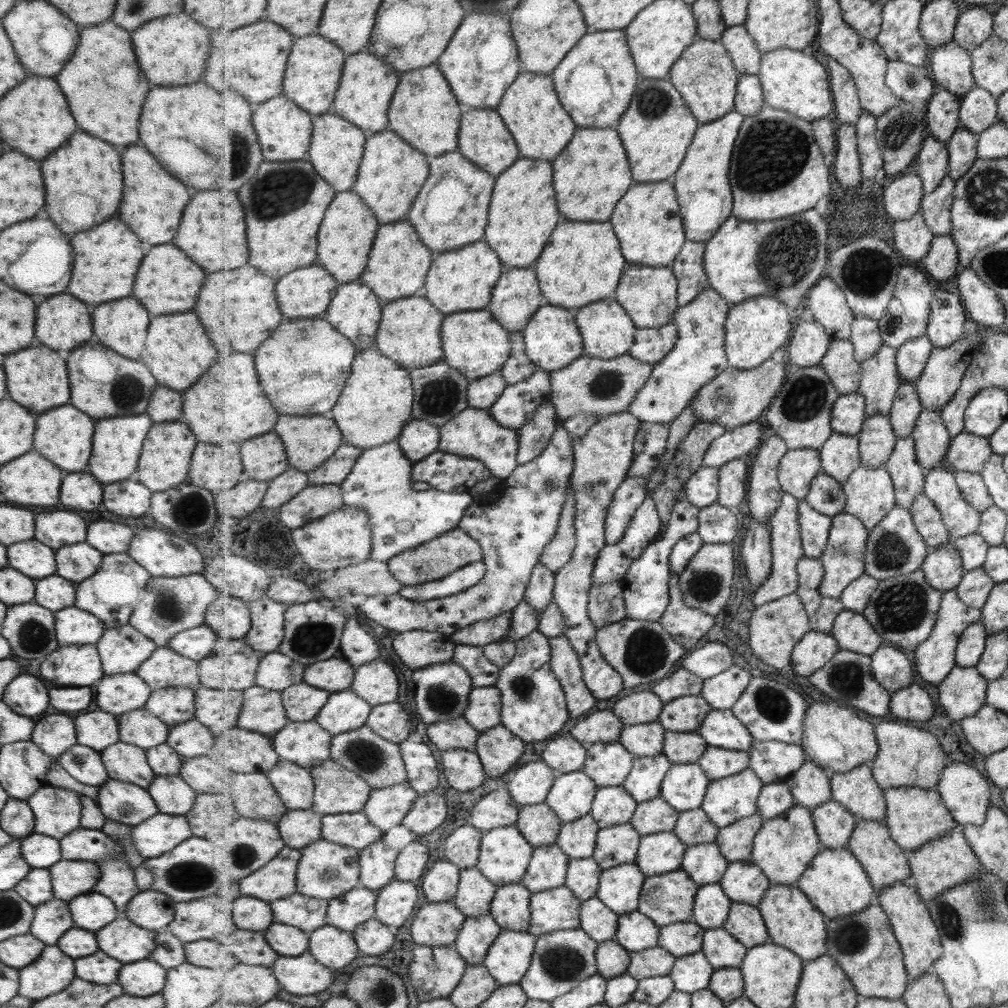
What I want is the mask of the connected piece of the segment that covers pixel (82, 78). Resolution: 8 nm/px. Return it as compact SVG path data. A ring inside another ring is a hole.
M107 20L103 24L83 27L78 32L78 43L74 50L75 52L72 51L72 55L61 68L61 72L55 76L55 82L59 84L59 90L63 92L67 100L67 106L69 106L69 112L75 124L83 132L97 136L111 146L124 148L133 142L136 144L138 140L137 118L139 118L141 104L145 98L145 92L139 94L139 86L149 88L149 84L137 70L127 32ZM121 66L129 66L131 70L135 70L135 82L133 82L135 88L125 92L125 98L123 98L121 88L111 88L105 82L107 74L119 70Z

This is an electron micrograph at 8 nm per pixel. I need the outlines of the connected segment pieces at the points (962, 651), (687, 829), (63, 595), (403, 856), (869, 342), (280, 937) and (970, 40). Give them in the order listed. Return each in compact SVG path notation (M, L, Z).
M983 620L971 625L961 636L958 642L956 660L963 668L976 667L986 651L986 642L989 632Z
M702 808L680 813L674 832L689 847L696 844L715 843L719 837L719 826Z
M56 575L34 580L34 599L32 602L51 613L69 608L74 603L74 586L75 584Z
M412 842L400 851L396 863L396 878L416 882L425 874L429 864L429 848L421 842Z
M859 317L852 324L851 342L855 345L855 358L862 364L881 351L884 346L878 320Z
M273 923L266 930L267 942L283 956L301 956L310 950L310 937L302 928Z
M978 6L964 11L958 18L954 41L972 52L994 35L994 16Z

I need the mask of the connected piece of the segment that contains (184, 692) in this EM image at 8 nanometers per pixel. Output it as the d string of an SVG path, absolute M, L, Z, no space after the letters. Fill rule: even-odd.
M161 688L150 692L144 708L172 727L194 718L194 698L194 692L189 688Z

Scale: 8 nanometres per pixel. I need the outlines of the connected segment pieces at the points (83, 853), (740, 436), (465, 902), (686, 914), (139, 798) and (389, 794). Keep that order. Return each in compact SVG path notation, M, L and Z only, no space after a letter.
M80 827L60 838L58 845L60 846L61 860L91 861L100 868L100 879L92 890L111 900L119 915L123 913L127 901L131 900L131 897L135 896L135 893L140 890L134 881L134 869L130 867L130 864L126 863L120 846L115 844L109 836L103 834L101 830L90 830Z
M753 422L727 431L711 443L706 452L703 466L723 466L743 454L753 452L761 444L763 428L759 422Z
M478 866L461 871L458 894L453 902L467 917L481 917L490 914L491 903L498 885L493 884Z
M682 868L649 876L644 883L638 911L650 916L660 927L691 921L699 887Z
M121 780L105 781L98 787L94 800L106 820L129 827L142 823L158 812L146 790Z
M408 781L387 788L373 789L370 795L371 798L362 812L384 834L402 824L420 797Z

